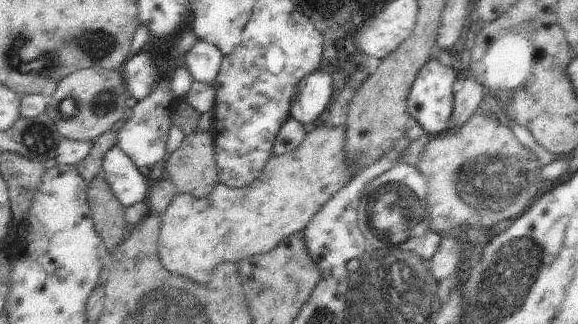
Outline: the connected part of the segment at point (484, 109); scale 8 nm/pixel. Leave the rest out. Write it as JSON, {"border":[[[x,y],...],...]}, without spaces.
{"border":[[[480,105],[474,115],[452,135],[438,135],[432,137],[424,147],[422,157],[417,164],[420,173],[428,177],[428,205],[431,223],[426,232],[429,241],[433,233],[449,233],[458,226],[463,228],[475,225],[485,227],[485,231],[492,229],[506,219],[515,220],[536,201],[536,195],[544,182],[548,179],[540,177],[544,164],[528,147],[524,146],[508,127],[498,121],[495,112],[491,112],[487,105]]]}

